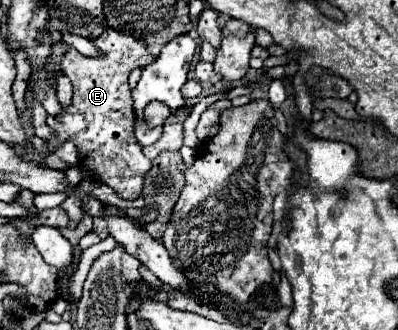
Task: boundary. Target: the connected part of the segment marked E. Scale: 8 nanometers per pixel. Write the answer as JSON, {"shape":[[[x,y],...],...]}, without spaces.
{"shape":[[[70,49],[66,51],[66,55],[62,57],[62,73],[72,81],[72,113],[66,113],[66,107],[62,109],[60,115],[48,115],[46,123],[52,129],[48,143],[48,149],[30,149],[38,155],[48,155],[54,149],[62,147],[66,141],[72,141],[78,149],[78,157],[80,157],[80,167],[90,171],[92,177],[108,187],[112,187],[116,191],[118,197],[122,199],[138,199],[142,195],[142,181],[144,175],[150,171],[150,159],[144,157],[142,147],[138,145],[136,137],[134,137],[134,101],[130,101],[130,87],[128,87],[128,77],[130,77],[130,61],[126,57],[86,57],[80,55],[78,51]]]}

